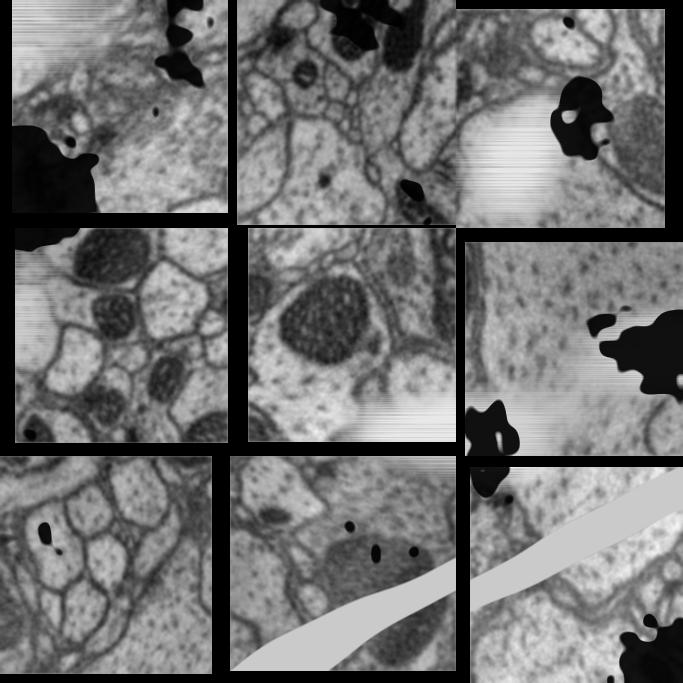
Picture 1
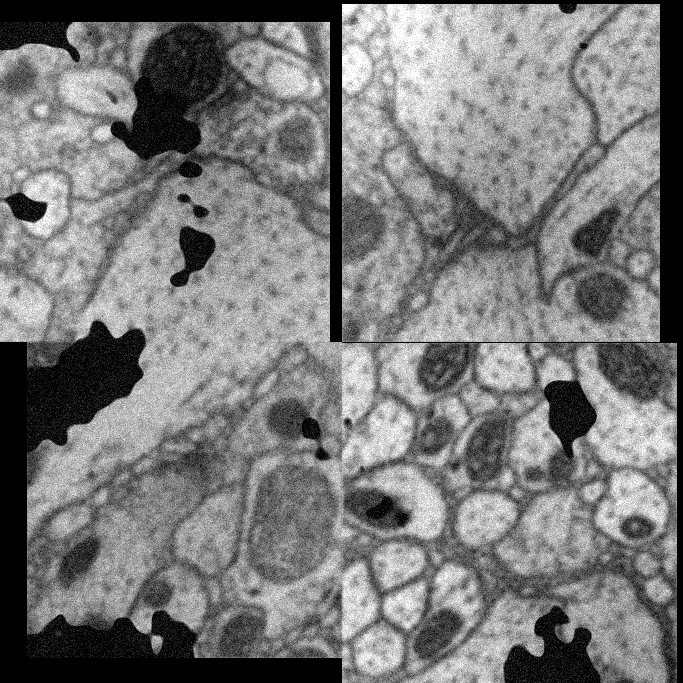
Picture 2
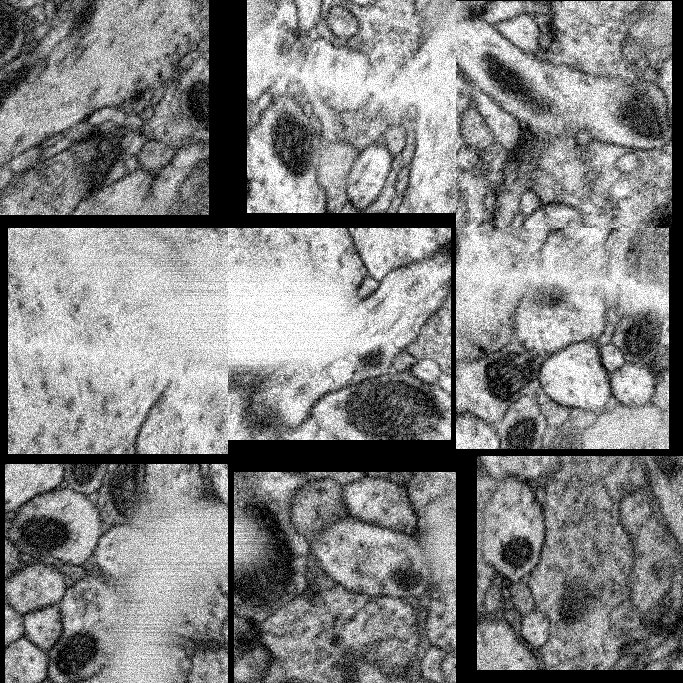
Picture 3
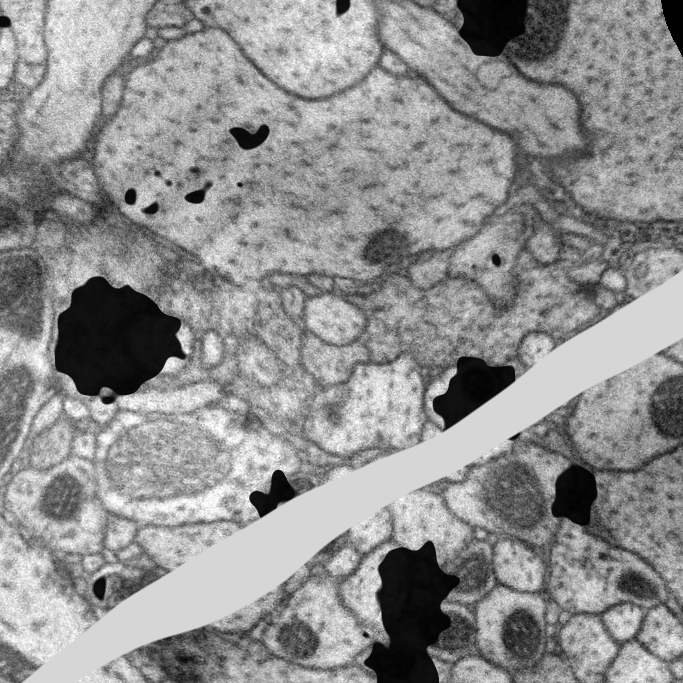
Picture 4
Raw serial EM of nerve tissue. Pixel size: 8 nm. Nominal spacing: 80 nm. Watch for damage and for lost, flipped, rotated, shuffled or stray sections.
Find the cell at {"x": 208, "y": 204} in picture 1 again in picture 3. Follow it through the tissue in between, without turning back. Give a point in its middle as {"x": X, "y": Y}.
{"x": 560, "y": 312}

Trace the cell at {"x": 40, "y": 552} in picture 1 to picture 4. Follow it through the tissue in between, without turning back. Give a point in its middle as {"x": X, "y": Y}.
{"x": 635, "y": 670}

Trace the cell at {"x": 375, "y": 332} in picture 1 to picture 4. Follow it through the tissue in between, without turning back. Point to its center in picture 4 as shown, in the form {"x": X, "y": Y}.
{"x": 385, "y": 406}

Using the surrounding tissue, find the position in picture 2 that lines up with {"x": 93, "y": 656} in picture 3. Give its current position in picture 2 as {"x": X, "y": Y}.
{"x": 457, "y": 631}

